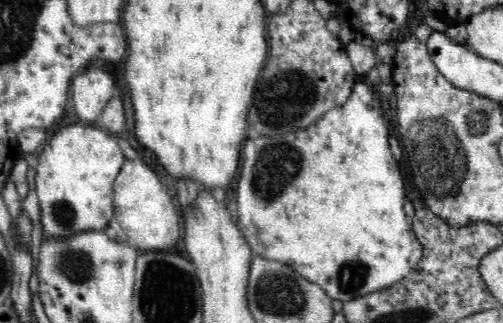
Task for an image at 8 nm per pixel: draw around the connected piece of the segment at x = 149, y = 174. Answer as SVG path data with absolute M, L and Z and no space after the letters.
M125 160L122 171L113 182L113 209L115 217L127 236L132 247L150 250L150 248L170 248L178 244L178 210L172 203L168 190L156 175L156 172L142 160Z

